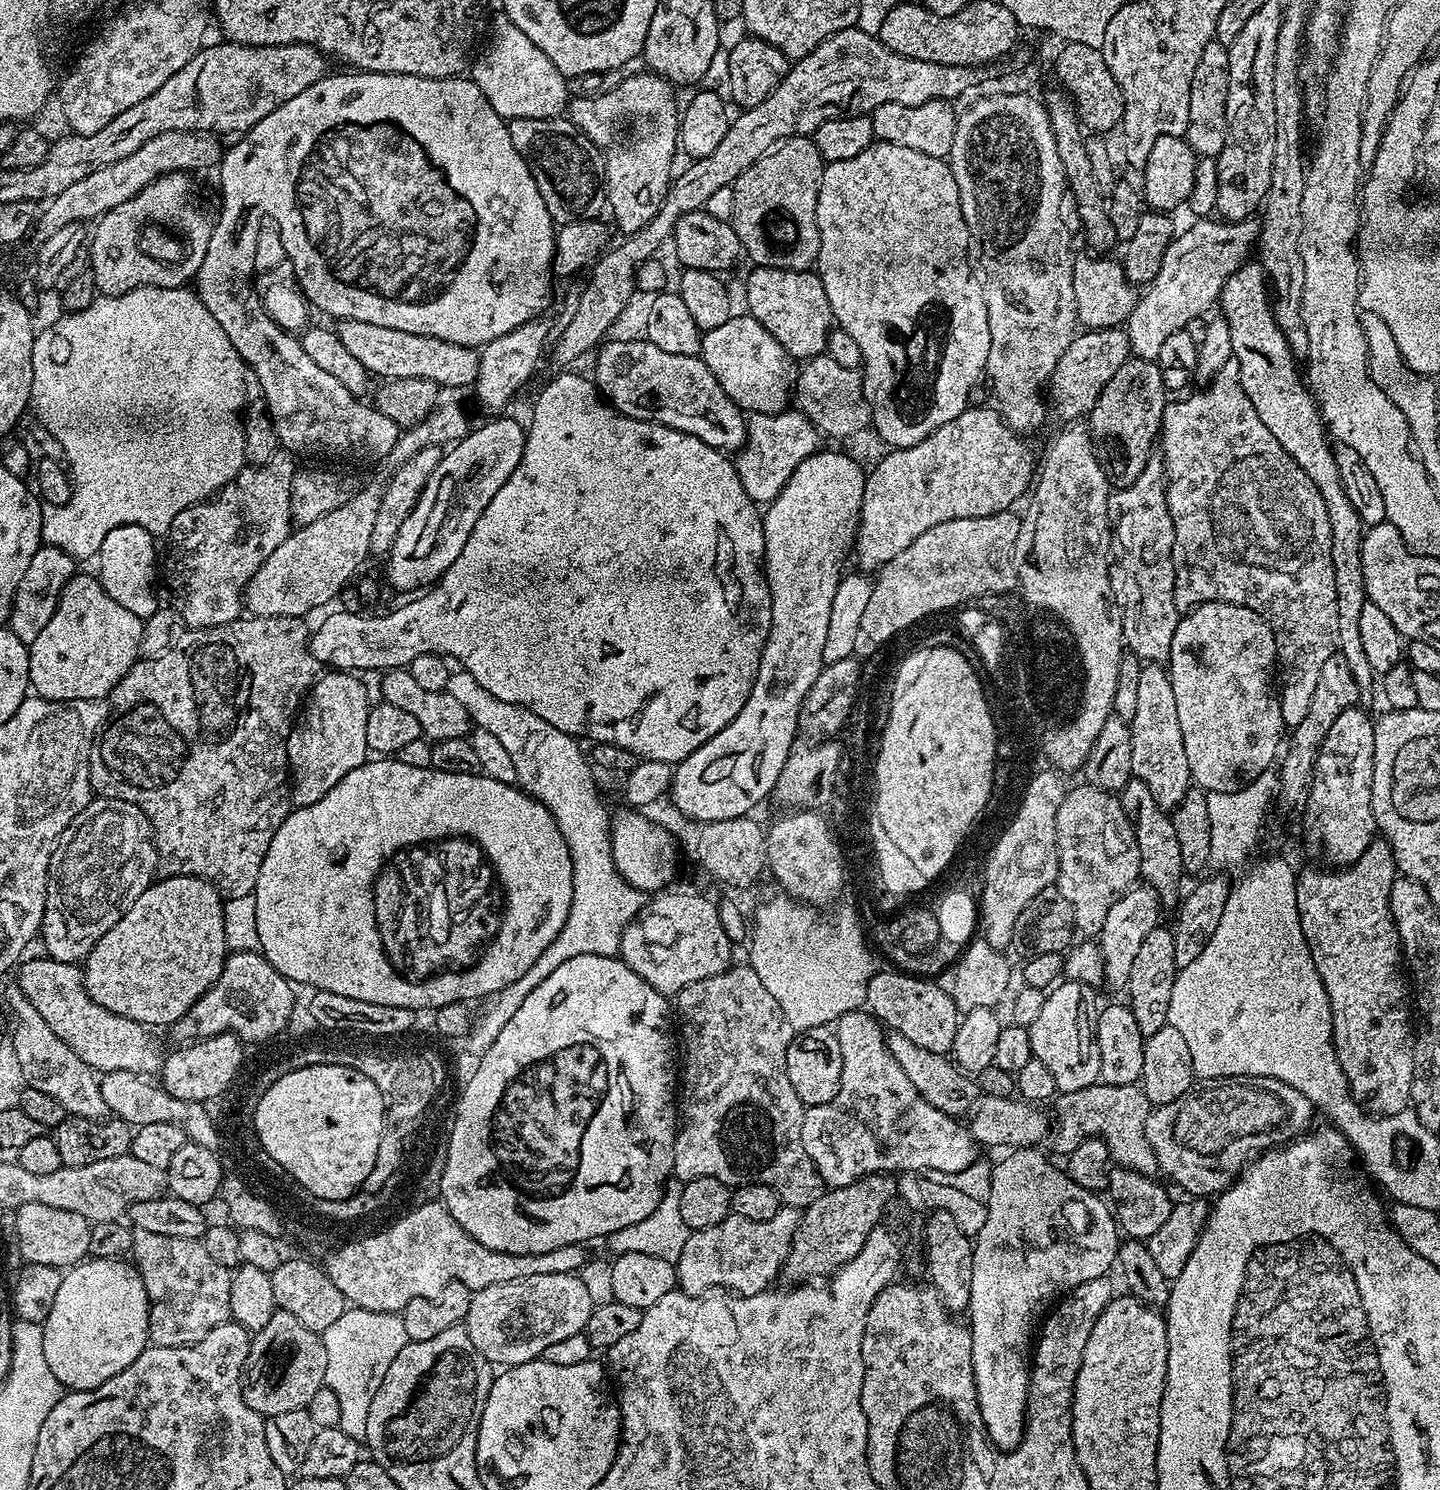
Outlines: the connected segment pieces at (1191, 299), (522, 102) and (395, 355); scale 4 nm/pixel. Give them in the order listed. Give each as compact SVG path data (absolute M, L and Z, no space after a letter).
M1196 218L1184 233L1173 235L1170 246L1166 250L1166 258L1162 258L1162 266L1151 284L1139 293L1134 310L1126 321L1128 347L1133 357L1141 360L1155 360L1158 350L1162 350L1166 338L1170 334L1185 331L1191 320L1199 320L1208 307L1215 305L1224 283L1240 269L1241 264L1253 255L1258 244L1260 225L1255 219L1225 220L1223 218Z
M497 14L493 18L488 45L482 48L479 49L480 57L478 52L471 65L470 79L505 121L518 118L554 120L565 115L570 103L566 78L556 69L554 62L550 62L550 58L546 58L546 54L542 54L542 50L538 50L538 46L514 26L514 22L510 22L508 16Z
M342 320L335 325L336 336L346 346L351 356L358 358L362 366L373 377L381 376L381 381L401 380L402 378L426 378L434 382L441 389L464 388L475 385L478 378L480 353L475 348L451 344L440 338L426 338L422 334L406 334L404 330L390 330L386 326L374 326L374 322L358 322L357 320Z

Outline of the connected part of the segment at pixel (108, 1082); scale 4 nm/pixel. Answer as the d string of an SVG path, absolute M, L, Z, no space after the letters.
M114 1070L100 1076L100 1089L108 1111L115 1119L124 1120L129 1126L136 1128L151 1126L153 1122L178 1124L184 1129L184 1135L191 1143L213 1150L219 1149L220 1132L216 1129L211 1114L207 1112L207 1107L198 1102L174 1098L174 1094L161 1087L155 1079L130 1070Z

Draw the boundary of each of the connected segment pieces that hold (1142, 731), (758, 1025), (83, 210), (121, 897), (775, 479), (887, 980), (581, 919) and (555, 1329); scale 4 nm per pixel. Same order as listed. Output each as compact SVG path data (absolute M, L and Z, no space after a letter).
M1145 663L1138 674L1136 709L1130 721L1130 762L1135 779L1146 782L1146 790L1160 808L1173 810L1186 796L1194 781L1190 762L1186 762L1186 746L1182 742L1182 726L1178 723L1178 706L1174 703L1174 686L1161 665Z
M741 962L735 966L730 966L722 974L714 974L714 978L702 978L702 982L690 982L690 986L686 986L681 992L676 993L674 997L674 1008L680 1011L680 1028L678 1024L678 1036L684 1039L684 1085L678 1088L678 1131L676 1141L674 1142L674 1150L672 1151L672 1176L681 1182L687 1182L694 1178L718 1178L723 1184L729 1186L739 1186L745 1183L746 1178L754 1184L762 1186L770 1186L770 1190L774 1190L774 1194L778 1194L781 1205L784 1206L807 1206L813 1204L817 1198L826 1191L824 1179L818 1174L818 1170L814 1166L814 1162L810 1158L810 1154L806 1154L806 1146L802 1146L802 1122L804 1121L804 1105L798 1098L798 1094L794 1094L794 1086L790 1086L790 1078L786 1074L786 1050L790 1046L794 1029L790 1026L790 1022L786 1018L786 1014L782 1014L782 1006L778 1006L778 1002L772 995L770 990L766 990L766 986L762 986L762 978L758 978L758 974L754 974L754 970L747 963Z
M168 130L150 138L139 150L134 150L127 158L114 162L113 165L102 166L94 170L89 177L81 182L74 182L67 190L50 200L39 213L37 225L34 229L37 239L43 240L50 234L56 233L64 226L92 222L105 213L129 201L134 194L142 191L150 182L170 172L195 173L195 168L215 169L224 155L225 145L220 145L215 135L202 132L183 132L182 130Z
M92 799L86 810L79 812L70 826L62 830L50 858L44 920L38 933L39 943L44 943L43 951L48 959L75 965L83 962L98 938L102 938L102 934L106 934L106 930L138 902L138 894L153 884L157 872L156 843L152 841L152 829L144 811L125 800Z
M799 410L782 412L754 412L747 417L748 436L743 448L735 453L734 463L738 470L738 478L742 482L742 490L757 505L767 506L786 486L790 474L806 458L810 458L821 447L821 433Z
M877 970L870 978L870 982L863 985L864 1000L868 1003L867 1011L875 1016L885 1029L898 1034L906 1034L906 1038L910 1038L910 1042L914 1042L914 1046L922 1046L922 1050L931 1052L951 1053L961 1017L961 1013L957 1011L955 1003L952 1001L951 992L942 990L942 986L935 979L909 974L903 970L891 971Z
M453 670L446 690L457 702L466 706L466 714L470 714L475 727L490 730L490 734L495 734L498 742L502 742L502 747L508 751L510 759L514 762L514 770L518 770L519 787L548 807L558 830L562 830L562 838L566 838L566 846L570 850L570 862L574 870L574 894L570 914L558 938L554 938L554 942L546 946L542 958L538 958L538 962L534 962L534 966L530 966L530 970L526 970L526 974L522 974L522 978L518 978L518 982L514 982L513 985L515 988L520 988L520 992L530 994L534 986L546 982L546 978L550 978L550 974L554 974L554 970L558 970L562 962L570 962L570 958L578 958L582 954L616 956L620 950L620 935L624 933L628 923L644 909L646 896L637 888L631 888L614 866L610 812L600 805L600 796L596 793L596 780L592 777L594 768L589 757L587 760L583 750L580 749L581 741L550 726L529 708L502 702L502 698L494 698L494 694L490 694L490 690L485 690L478 683L478 678L474 678L474 674L469 672Z
M574 1272L534 1274L534 1278L518 1278L514 1282L498 1282L498 1286L475 1289L470 1298L470 1310L462 1321L462 1326L470 1334L470 1342L474 1342L474 1350L478 1350L478 1354L482 1354L482 1358L486 1358L493 1366L511 1366L539 1360L546 1346L554 1346L554 1342L581 1335L590 1322L594 1307L592 1292L582 1277Z

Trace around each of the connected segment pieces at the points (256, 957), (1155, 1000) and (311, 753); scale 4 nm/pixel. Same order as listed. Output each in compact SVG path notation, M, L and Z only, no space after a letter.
M233 951L224 961L224 969L215 986L206 990L206 994L190 1006L188 1013L171 1025L170 1032L176 1042L205 1040L223 1032L233 1032L241 1042L271 1036L284 1024L288 1011L297 1007L290 999L293 989L292 981L287 980L259 951Z
M1158 926L1142 938L1142 946L1138 949L1138 955L1130 965L1128 975L1128 987L1126 989L1126 1003L1138 1022L1138 1030L1142 1030L1145 1038L1158 1034L1164 1025L1168 1023L1168 1011L1170 1010L1170 993L1174 990L1177 966L1175 964L1175 938L1173 929L1166 926Z
M328 670L312 685L288 739L288 770L292 808L326 798L350 770L369 759L366 718L370 699L362 681L348 670Z

